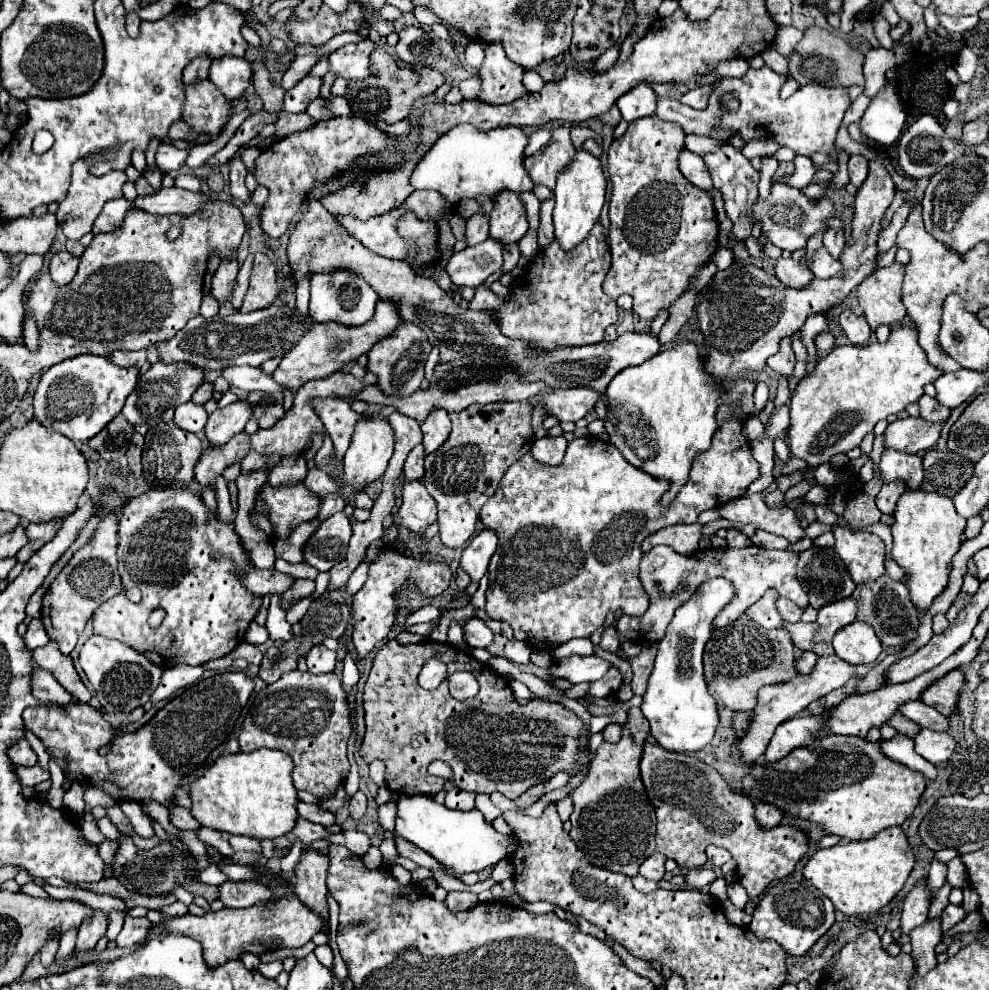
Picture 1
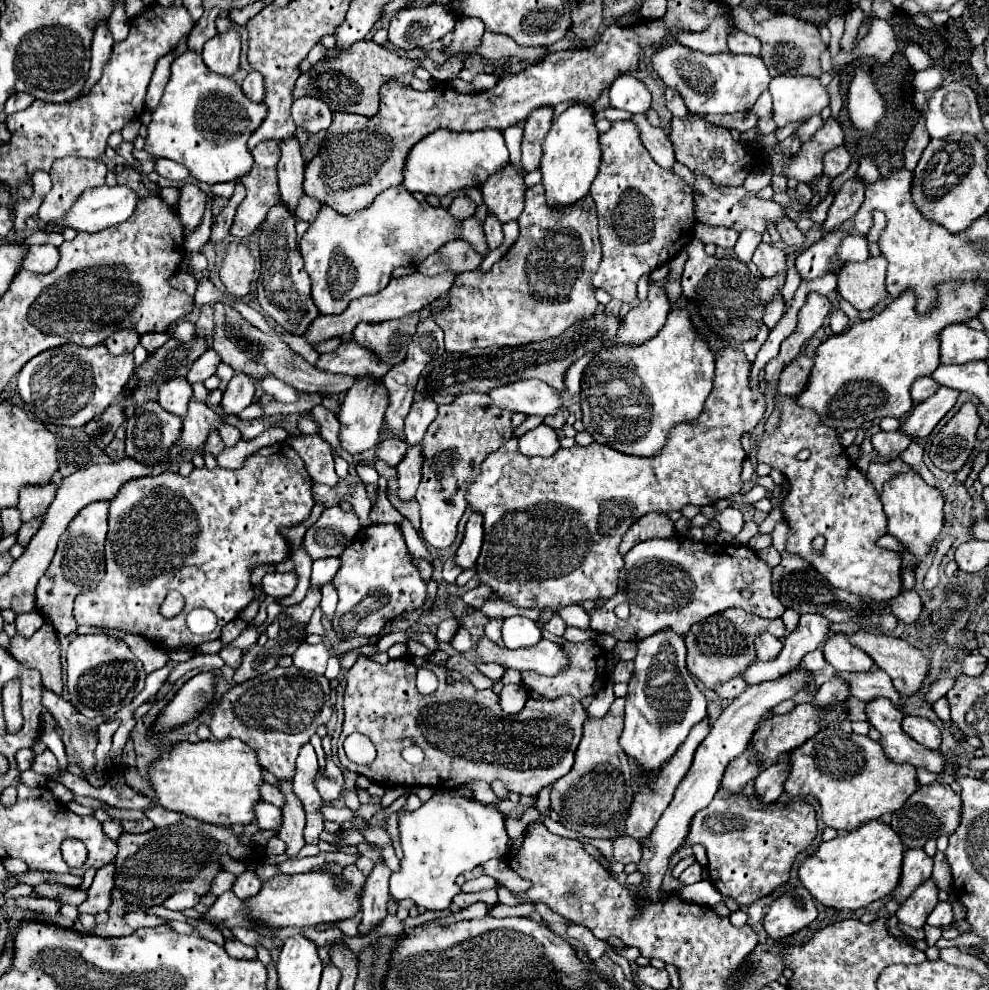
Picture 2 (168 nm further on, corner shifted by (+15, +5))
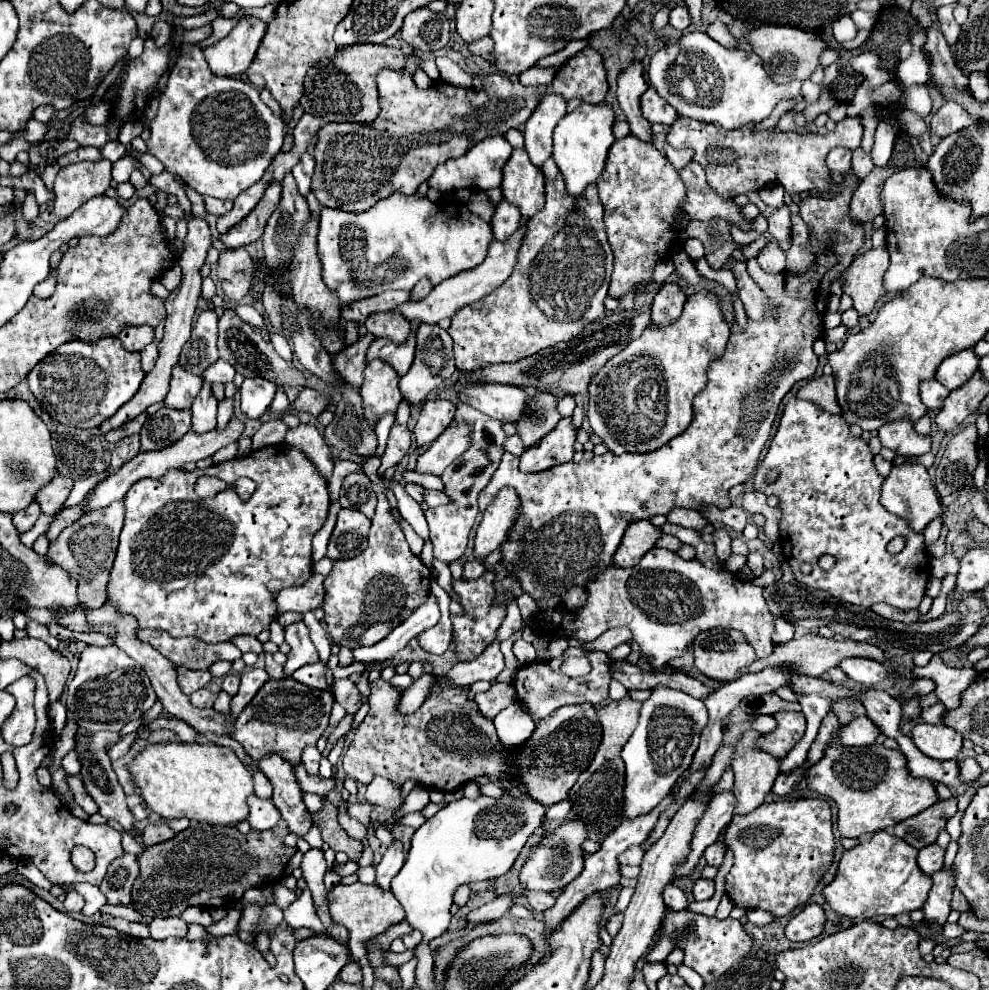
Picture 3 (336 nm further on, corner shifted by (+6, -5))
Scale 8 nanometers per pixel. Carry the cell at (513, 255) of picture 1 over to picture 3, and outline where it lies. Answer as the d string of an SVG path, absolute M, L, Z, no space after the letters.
M503 199L497 205L495 215L491 219L491 227L493 227L495 239L497 241L507 239L519 227L519 221L521 221L521 211L517 211L517 207L513 207L513 203L509 203L507 199Z

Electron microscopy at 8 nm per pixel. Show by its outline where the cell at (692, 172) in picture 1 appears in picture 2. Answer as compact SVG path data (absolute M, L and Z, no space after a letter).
M634 115L632 121L640 127L640 139L644 143L644 147L650 151L652 159L662 165L664 169L672 169L674 163L676 163L676 157L674 157L674 149L672 149L672 143L668 141L668 135L662 131L662 129L656 129L652 127L648 121L646 121L646 115Z

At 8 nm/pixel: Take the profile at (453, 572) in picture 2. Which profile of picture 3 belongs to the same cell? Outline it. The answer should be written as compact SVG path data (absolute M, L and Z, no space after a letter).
M473 559L473 561L467 561L467 563L465 563L463 579L475 579L475 577L479 577L479 575L483 575L483 573L485 573L485 565L483 565L483 561Z

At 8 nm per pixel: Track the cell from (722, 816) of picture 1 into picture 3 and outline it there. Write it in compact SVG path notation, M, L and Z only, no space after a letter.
M819 797L763 803L755 811L731 819L725 845L735 853L735 863L725 875L727 897L741 909L763 909L785 917L809 901L823 871L833 863L831 807Z

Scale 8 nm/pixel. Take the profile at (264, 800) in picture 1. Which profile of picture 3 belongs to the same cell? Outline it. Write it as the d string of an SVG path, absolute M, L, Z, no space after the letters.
M155 743L139 751L137 757L127 765L127 769L135 787L141 791L143 805L163 819L187 817L199 823L205 821L211 825L235 825L249 815L247 797L253 793L253 779L235 751L229 747L221 747L215 743Z

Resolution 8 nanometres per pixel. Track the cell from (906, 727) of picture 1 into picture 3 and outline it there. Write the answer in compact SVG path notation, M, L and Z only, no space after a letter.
M839 699L837 703L831 703L831 711L837 715L837 719L839 719L841 725L847 725L847 723L853 721L855 717L865 715L863 703L849 701L849 699Z

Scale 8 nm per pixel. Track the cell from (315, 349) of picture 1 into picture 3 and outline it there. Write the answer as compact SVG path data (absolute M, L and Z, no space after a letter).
M523 225L505 241L493 239L493 243L489 243L487 257L485 257L485 261L481 265L477 265L477 267L473 267L469 271L461 271L461 273L441 281L425 299L421 299L421 301L407 301L407 303L399 305L395 311L403 313L407 321L421 319L423 323L439 323L445 317L453 317L461 307L465 307L469 303L475 303L477 299L483 299L493 289L497 289L501 283L505 283L505 279L509 279L509 275L513 273L513 267L517 263L517 251L519 251L519 247L523 243L525 231L527 231L527 227Z

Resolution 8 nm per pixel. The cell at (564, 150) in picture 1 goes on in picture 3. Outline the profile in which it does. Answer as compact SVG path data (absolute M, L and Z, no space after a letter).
M543 95L541 103L537 105L537 111L529 117L525 123L525 149L533 161L533 165L541 167L547 157L551 157L553 149L553 129L559 123L559 119L567 113L565 111L567 101L561 99L561 95Z

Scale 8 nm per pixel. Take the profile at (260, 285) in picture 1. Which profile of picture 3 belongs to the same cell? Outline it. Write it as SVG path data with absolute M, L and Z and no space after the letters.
M243 247L223 249L217 261L217 279L221 281L225 297L231 301L241 301L251 287L253 271L253 259Z

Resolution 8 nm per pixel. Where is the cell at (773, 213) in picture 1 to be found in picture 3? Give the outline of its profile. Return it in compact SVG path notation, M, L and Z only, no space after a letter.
M691 161L687 167L679 171L687 187L687 197L683 203L683 211L689 213L691 219L709 221L713 217L723 217L733 225L741 227L743 231L751 229L751 223L741 217L741 209L731 199L721 199L705 181L705 171L699 163Z

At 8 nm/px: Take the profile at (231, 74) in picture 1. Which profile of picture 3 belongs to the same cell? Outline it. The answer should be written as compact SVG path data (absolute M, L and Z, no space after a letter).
M257 17L241 19L231 33L211 47L203 49L205 61L215 75L237 77L245 73L255 57L255 51L267 31L267 25Z

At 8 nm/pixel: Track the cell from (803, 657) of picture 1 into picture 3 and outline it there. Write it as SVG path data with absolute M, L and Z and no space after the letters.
M653 549L653 551L647 551L641 557L641 561L633 567L617 567L617 565L609 567L609 571L601 573L601 579L597 579L597 583L591 583L585 589L587 589L587 603L579 609L553 607L553 609L539 611L535 621L537 631L549 639L565 637L565 639L577 639L579 643L589 643L589 641L595 641L599 635L603 635L609 627L627 625L641 647L643 659L647 659L649 655L653 657L653 661L649 663L655 669L661 669L671 659L681 657L701 631L709 631L715 627L741 631L745 635L745 641L757 651L757 657L767 657L773 653L771 633L773 633L775 617L767 609L767 603L763 599L763 587L755 585L755 581L741 581L735 573L729 573L725 569L715 571L715 569L703 567L697 559L685 561L673 551Z

